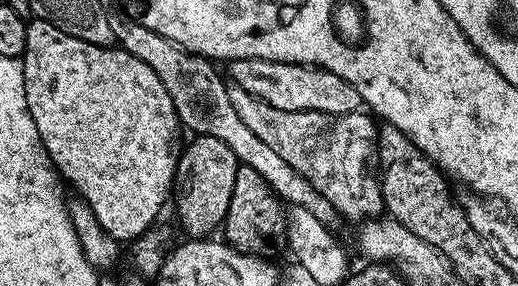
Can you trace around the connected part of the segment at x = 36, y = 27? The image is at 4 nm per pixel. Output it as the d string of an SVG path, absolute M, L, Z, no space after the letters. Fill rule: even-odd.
M42 19L28 20L25 51L21 60L25 67L25 99L29 103L29 115L33 115L33 123L37 123L39 138L43 140L47 156L51 158L51 163L55 166L60 178L79 192L76 194L91 208L93 215L97 215L97 223L101 223L101 227L105 227L108 235L116 239L124 239L123 237L134 239L141 236L145 227L156 224L155 216L162 211L166 201L168 204L175 184L175 166L177 164L175 140L179 137L181 122L173 107L173 99L169 99L169 91L165 91L165 83L161 83L161 79L157 79L153 67L141 63L141 59L129 55L125 50L118 47L85 43L81 39L70 37L65 31L53 27L53 23Z

